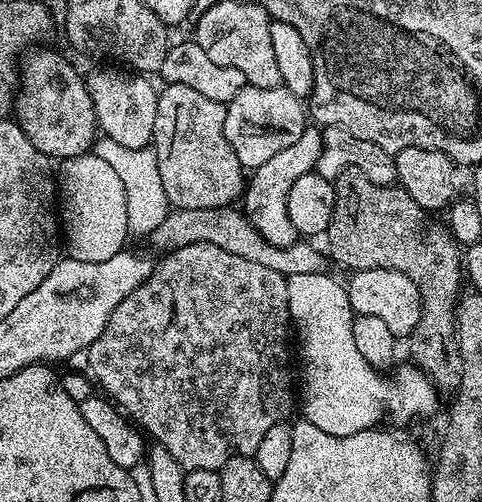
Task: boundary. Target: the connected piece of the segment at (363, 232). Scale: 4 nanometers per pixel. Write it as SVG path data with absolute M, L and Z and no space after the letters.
M346 168L333 183L333 218L325 233L325 241L331 247L330 259L346 270L401 270L401 274L413 278L421 294L423 313L409 337L415 359L412 361L435 381L440 393L458 392L461 354L455 333L455 303L465 284L460 245L442 223L427 224L428 213L400 186L369 182L356 168Z

